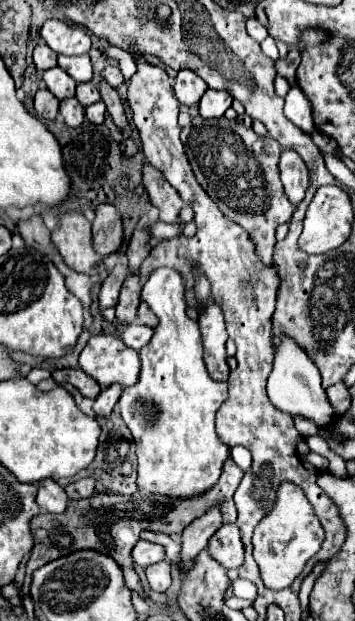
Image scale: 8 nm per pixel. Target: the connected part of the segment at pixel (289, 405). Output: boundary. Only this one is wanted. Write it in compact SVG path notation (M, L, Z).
M284 335L278 345L274 345L274 363L272 363L272 371L270 371L266 389L268 389L270 403L278 411L292 415L292 417L304 417L312 421L318 429L328 427L336 419L336 413L322 387L320 369L312 363L306 351L292 337L288 339L288 335Z

